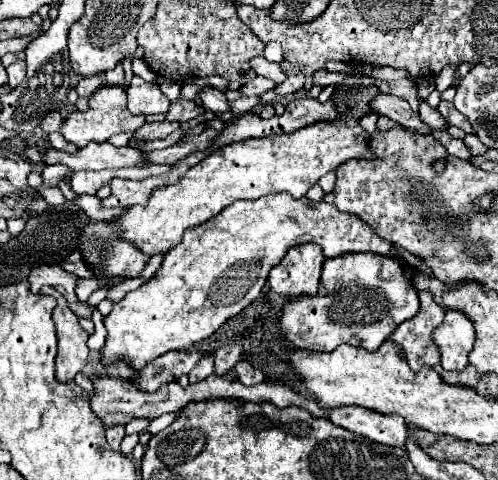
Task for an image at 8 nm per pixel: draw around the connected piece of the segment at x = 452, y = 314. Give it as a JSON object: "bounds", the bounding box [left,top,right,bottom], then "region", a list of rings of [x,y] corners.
{"bounds":[433,310,475,370],"region":[[[449,310],[443,324],[433,330],[433,340],[441,354],[441,366],[445,370],[463,370],[475,342],[475,330],[463,312]]]}

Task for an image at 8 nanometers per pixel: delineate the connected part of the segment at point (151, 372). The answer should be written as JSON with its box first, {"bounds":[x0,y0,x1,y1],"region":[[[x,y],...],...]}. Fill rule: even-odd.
{"bounds":[133,350,207,392],"region":[[[195,350],[167,352],[159,358],[155,358],[153,362],[149,362],[137,374],[137,378],[133,378],[133,384],[137,384],[137,388],[141,388],[141,392],[157,392],[157,388],[161,388],[173,380],[179,380],[183,374],[191,372],[203,356],[207,356],[207,354],[195,352]]]}

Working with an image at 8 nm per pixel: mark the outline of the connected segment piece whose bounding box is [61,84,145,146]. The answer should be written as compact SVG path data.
M101 86L91 98L89 98L89 110L87 112L73 112L65 118L61 134L65 140L73 142L75 146L85 146L89 142L105 142L109 136L119 132L135 132L145 124L143 116L133 116L127 110L125 104L125 90L121 86Z

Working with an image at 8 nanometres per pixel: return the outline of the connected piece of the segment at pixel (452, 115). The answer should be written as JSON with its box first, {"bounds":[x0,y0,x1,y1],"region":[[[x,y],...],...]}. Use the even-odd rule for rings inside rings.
{"bounds":[437,100,473,134],"region":[[[441,100],[439,102],[439,106],[437,106],[437,110],[439,110],[439,114],[449,122],[449,124],[453,124],[453,126],[457,126],[457,128],[461,128],[461,130],[465,130],[467,134],[471,134],[473,130],[471,130],[471,124],[465,120],[465,116],[453,106],[453,102],[447,102],[447,100]]]}

